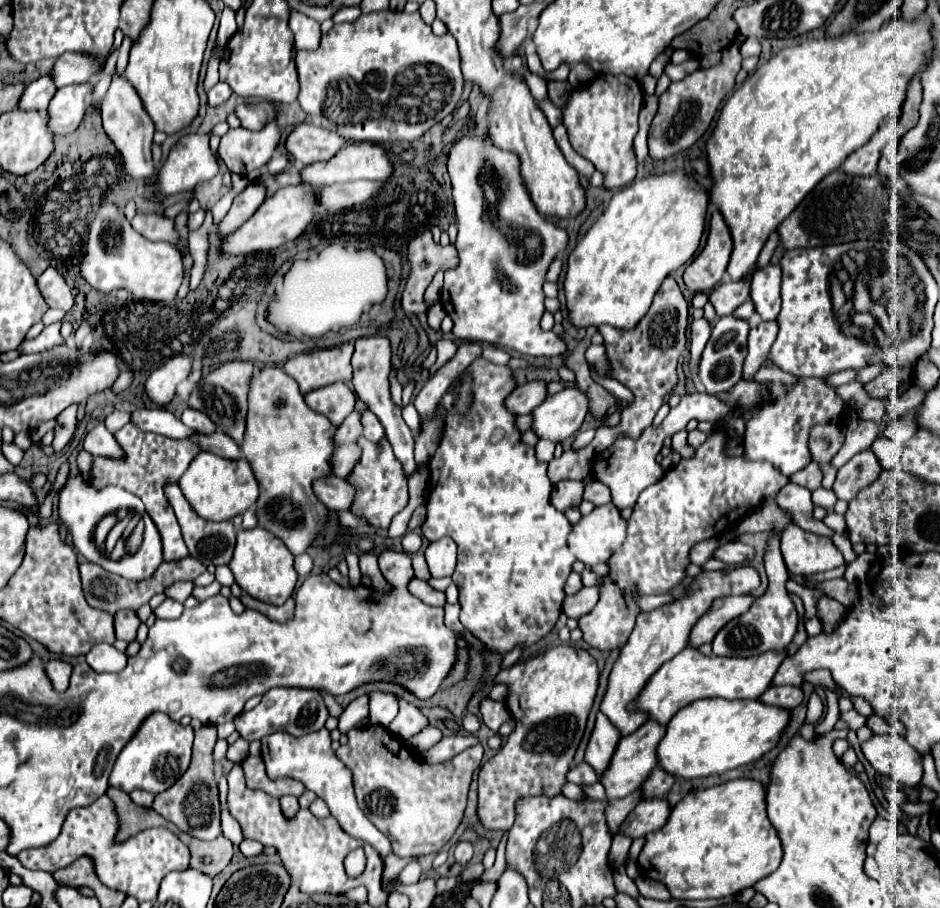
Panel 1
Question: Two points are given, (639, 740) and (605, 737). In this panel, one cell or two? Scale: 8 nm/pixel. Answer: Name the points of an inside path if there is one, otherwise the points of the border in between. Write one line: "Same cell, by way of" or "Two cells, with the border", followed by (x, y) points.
Two cells, with the border (599, 778), (602, 776), (605, 768), (608, 768), (609, 758), (612, 758), (621, 736)

